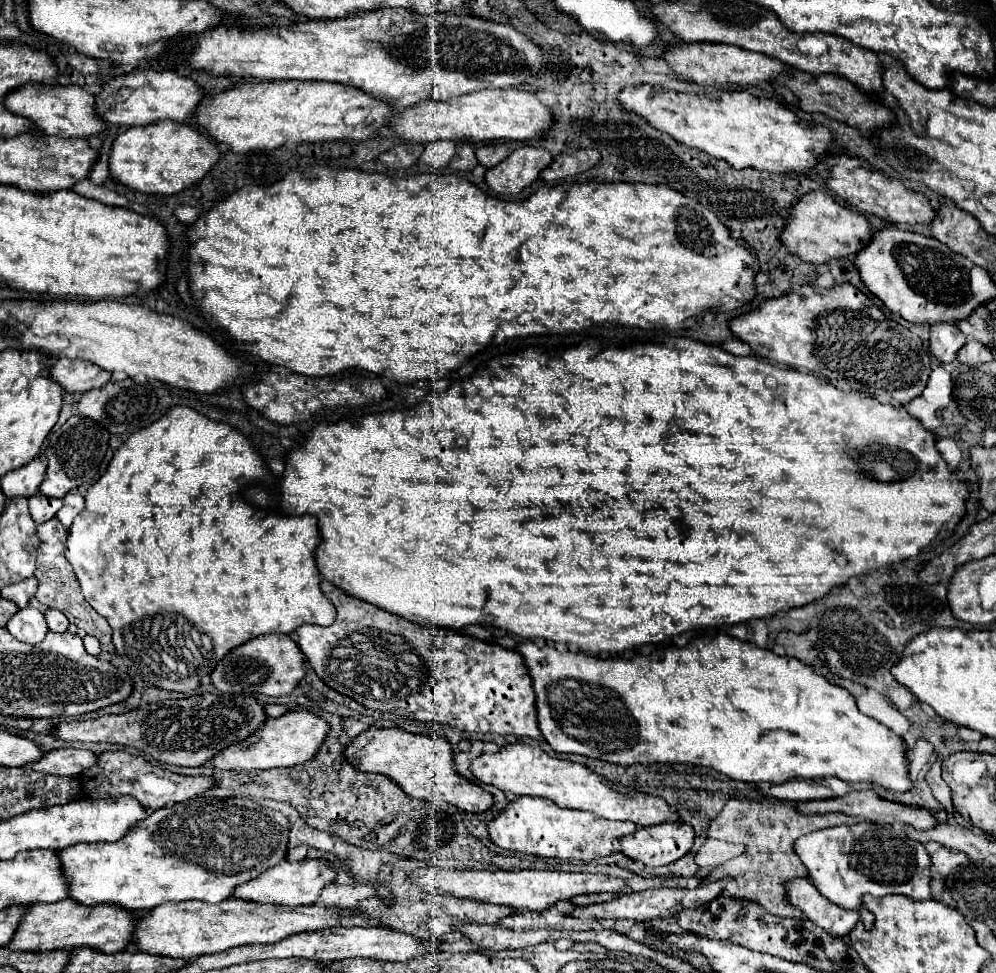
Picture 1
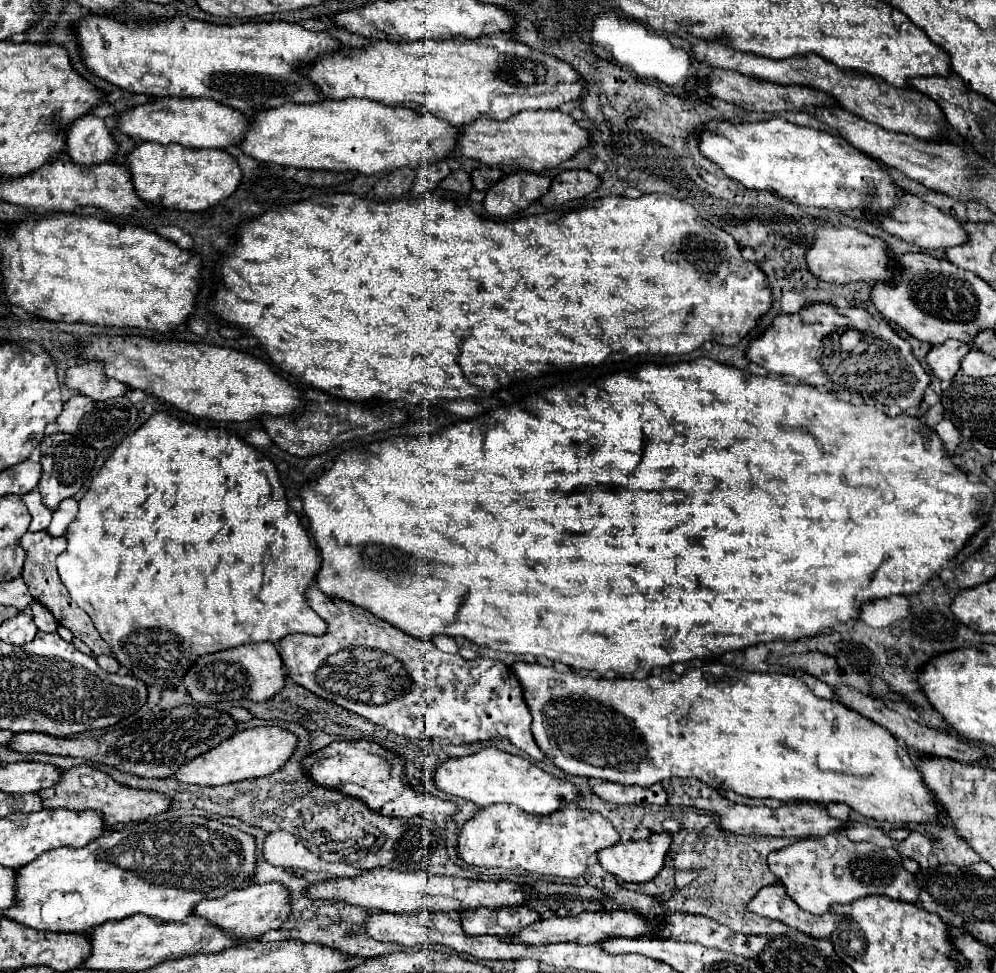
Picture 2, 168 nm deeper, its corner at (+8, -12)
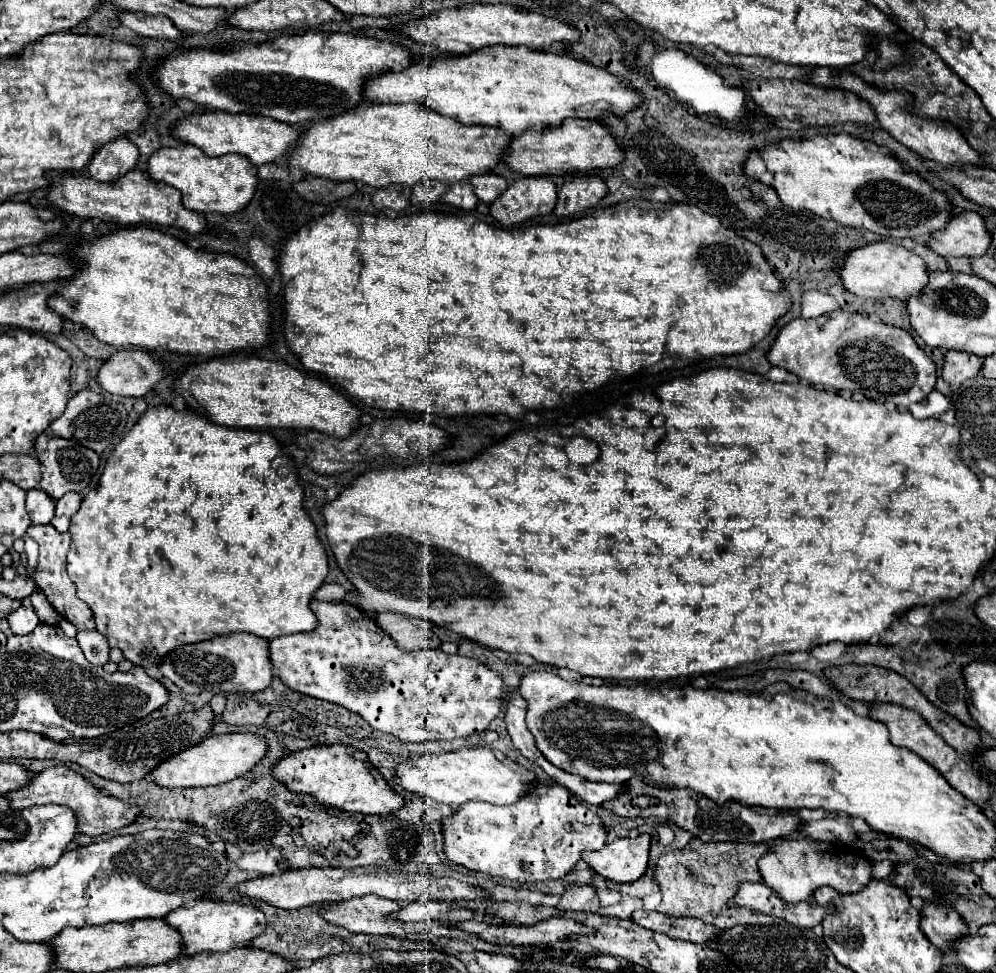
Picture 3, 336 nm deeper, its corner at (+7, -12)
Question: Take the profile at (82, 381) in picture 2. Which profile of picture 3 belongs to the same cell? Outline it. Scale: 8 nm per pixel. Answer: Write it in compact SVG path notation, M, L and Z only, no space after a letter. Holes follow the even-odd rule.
M122 350L106 360L98 372L100 386L118 396L140 398L164 378L164 368L142 350Z

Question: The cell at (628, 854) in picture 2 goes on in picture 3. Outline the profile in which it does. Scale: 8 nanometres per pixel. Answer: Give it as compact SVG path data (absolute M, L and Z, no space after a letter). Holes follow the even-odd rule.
M650 834L620 838L594 852L582 852L582 860L606 880L624 884L638 880L648 868Z

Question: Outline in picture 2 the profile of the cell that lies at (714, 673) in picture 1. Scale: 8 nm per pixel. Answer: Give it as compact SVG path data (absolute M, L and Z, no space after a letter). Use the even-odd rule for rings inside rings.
M515 662L511 668L523 686L523 698L529 706L531 716L533 716L531 732L535 736L537 746L565 774L583 776L583 778L601 778L601 780L611 780L611 782L621 782L621 784L639 784L639 786L651 786L651 784L663 782L667 778L697 778L715 790L731 790L735 794L749 796L749 798L775 798L781 802L813 800L819 804L845 802L849 808L853 808L855 812L859 812L863 816L869 816L875 820L899 822L899 824L935 820L935 816L937 816L937 808L935 808L937 804L935 804L929 788L923 784L921 772L915 768L907 750L897 744L897 740L891 736L889 730L877 726L869 718L857 714L855 710L847 708L841 702L829 702L829 700L817 698L801 680L797 680L793 676L743 672L743 670L733 668L733 666L729 670L727 666L723 666L719 662L703 664L701 668L687 668L681 676L675 674L673 670L663 670L659 676L647 676L643 680L637 680L637 678L615 678L615 680L591 678L591 676L581 676L575 672L559 672L553 666L541 666L537 662L533 662L533 664Z

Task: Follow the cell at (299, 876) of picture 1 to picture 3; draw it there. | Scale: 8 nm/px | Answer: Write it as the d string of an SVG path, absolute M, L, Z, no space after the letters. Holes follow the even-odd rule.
M196 900L194 904L186 904L182 908L176 908L170 912L170 916L164 918L168 926L180 932L182 936L182 954L180 956L194 956L198 952L226 952L232 948L248 946L250 940L264 932L266 918L264 914L250 906L250 904L226 904L226 902L212 902L212 900Z

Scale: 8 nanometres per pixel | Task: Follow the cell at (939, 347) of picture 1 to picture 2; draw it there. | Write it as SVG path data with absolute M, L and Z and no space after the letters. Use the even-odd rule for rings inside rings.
M947 340L947 342L931 346L925 360L939 380L951 380L955 376L955 372L959 370L961 358L969 350L971 350L969 344L961 344L959 340Z

